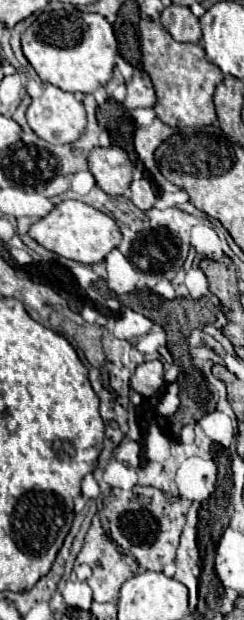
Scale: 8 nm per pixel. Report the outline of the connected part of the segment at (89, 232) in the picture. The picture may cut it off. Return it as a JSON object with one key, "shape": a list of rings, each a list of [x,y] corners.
{"shape":[[[63,200],[45,218],[29,228],[29,236],[43,248],[81,264],[103,262],[103,258],[121,242],[121,232],[115,220],[79,200]]]}

